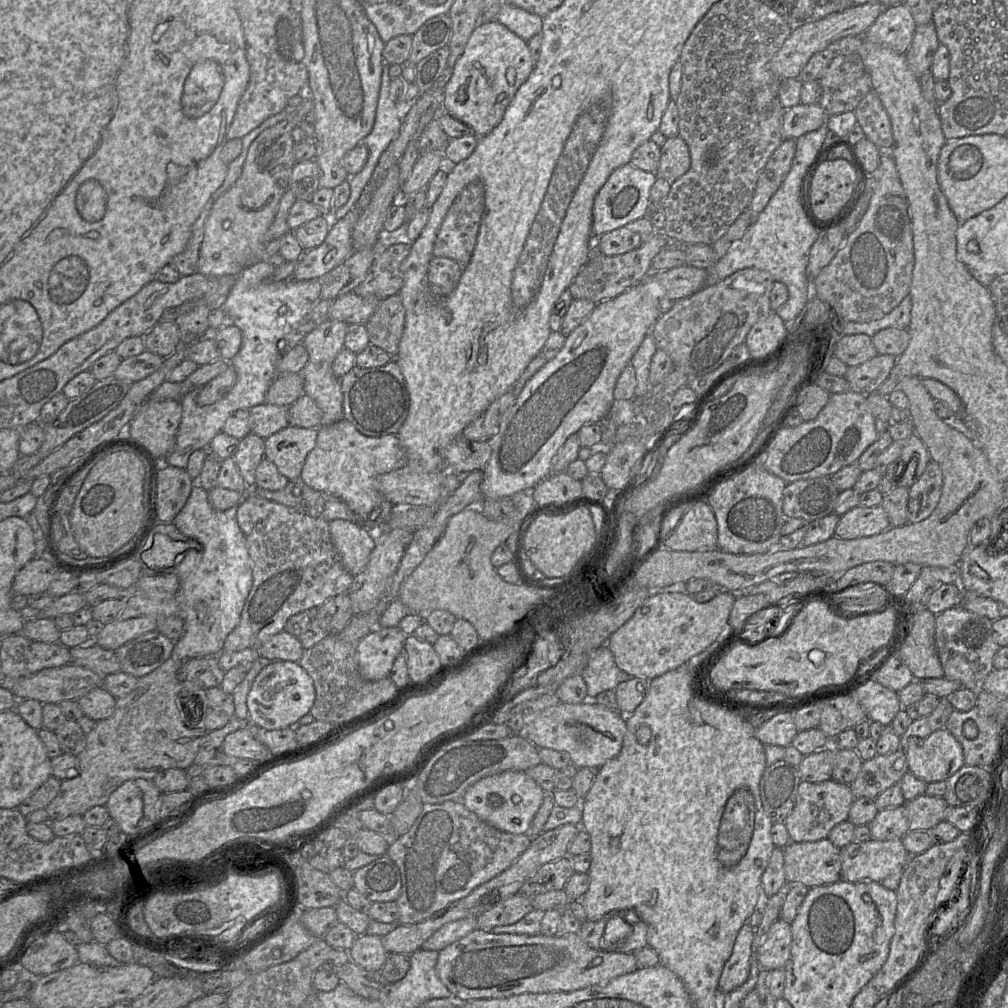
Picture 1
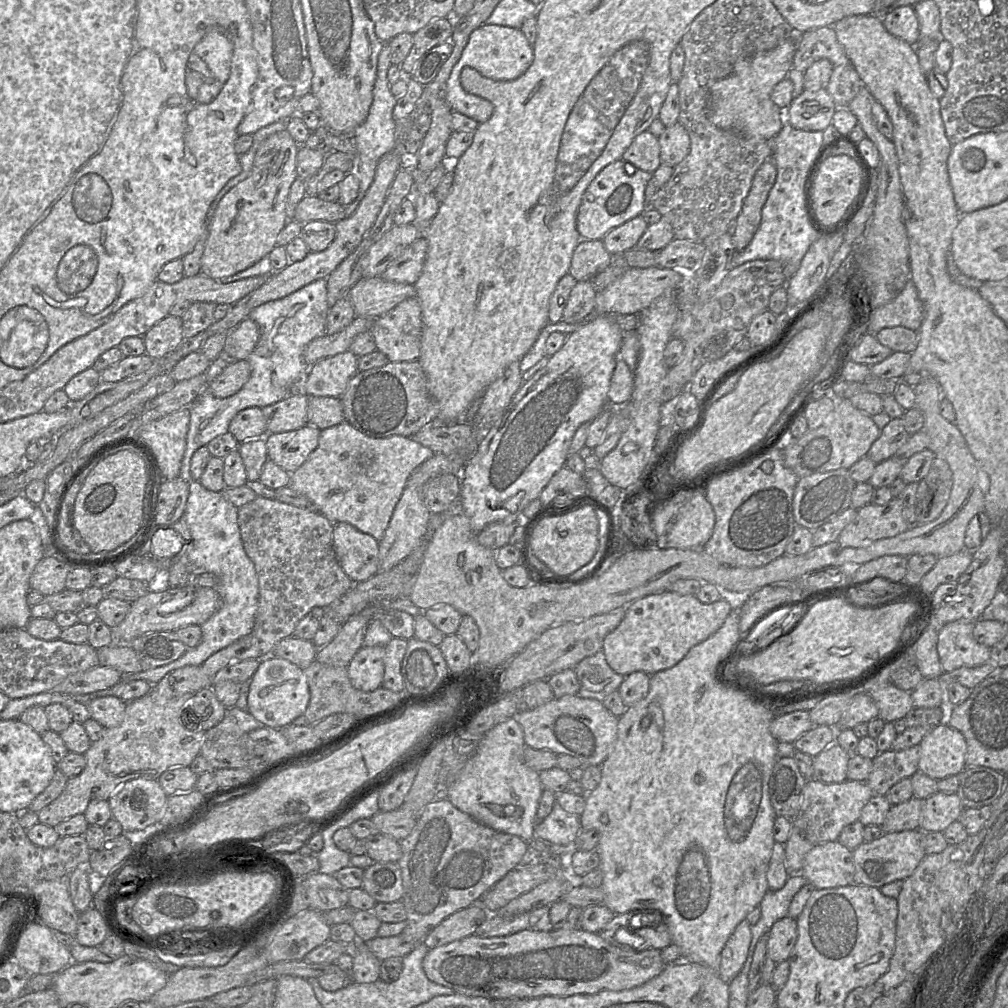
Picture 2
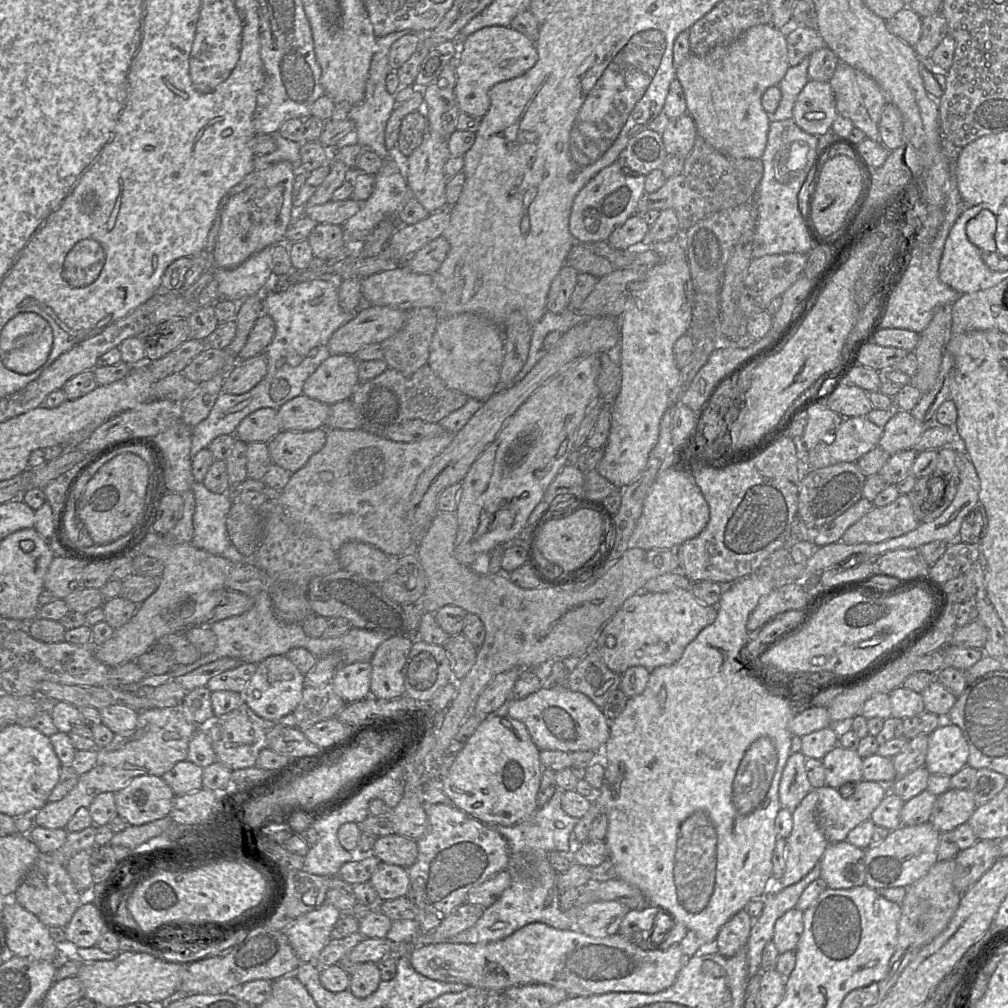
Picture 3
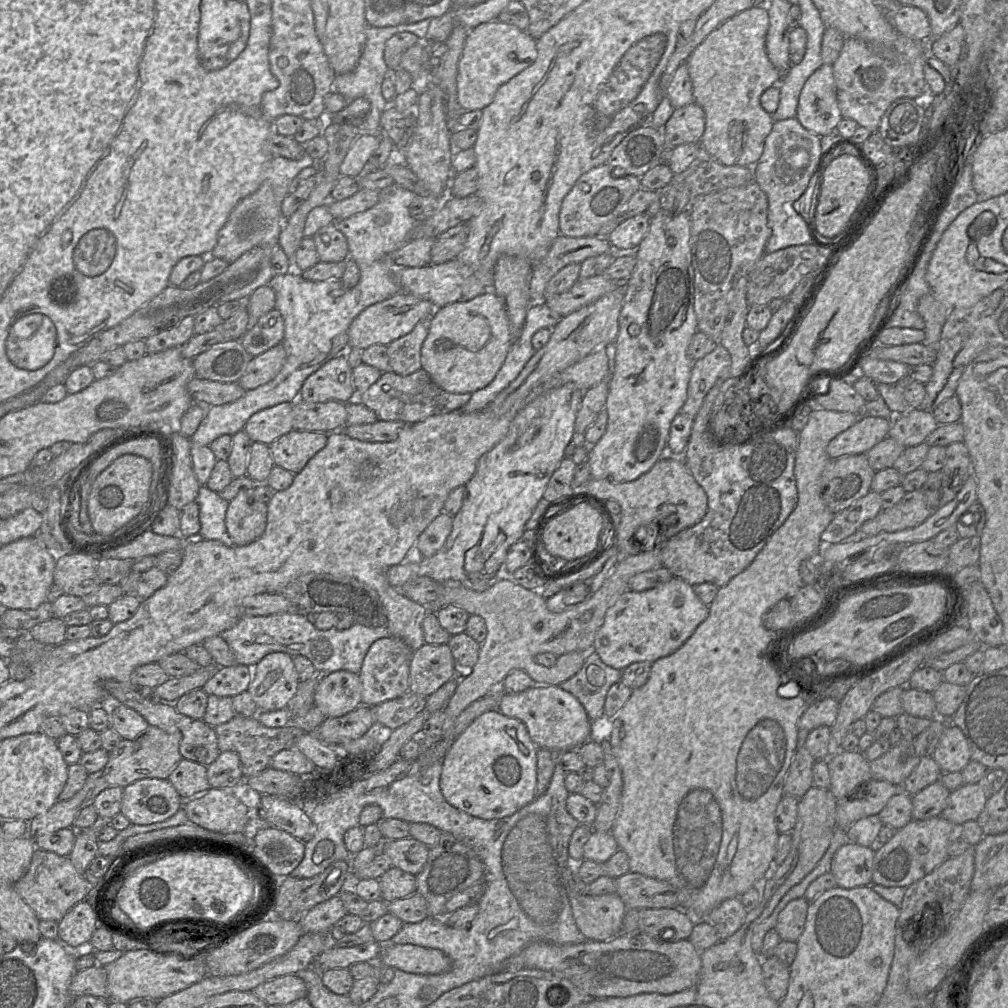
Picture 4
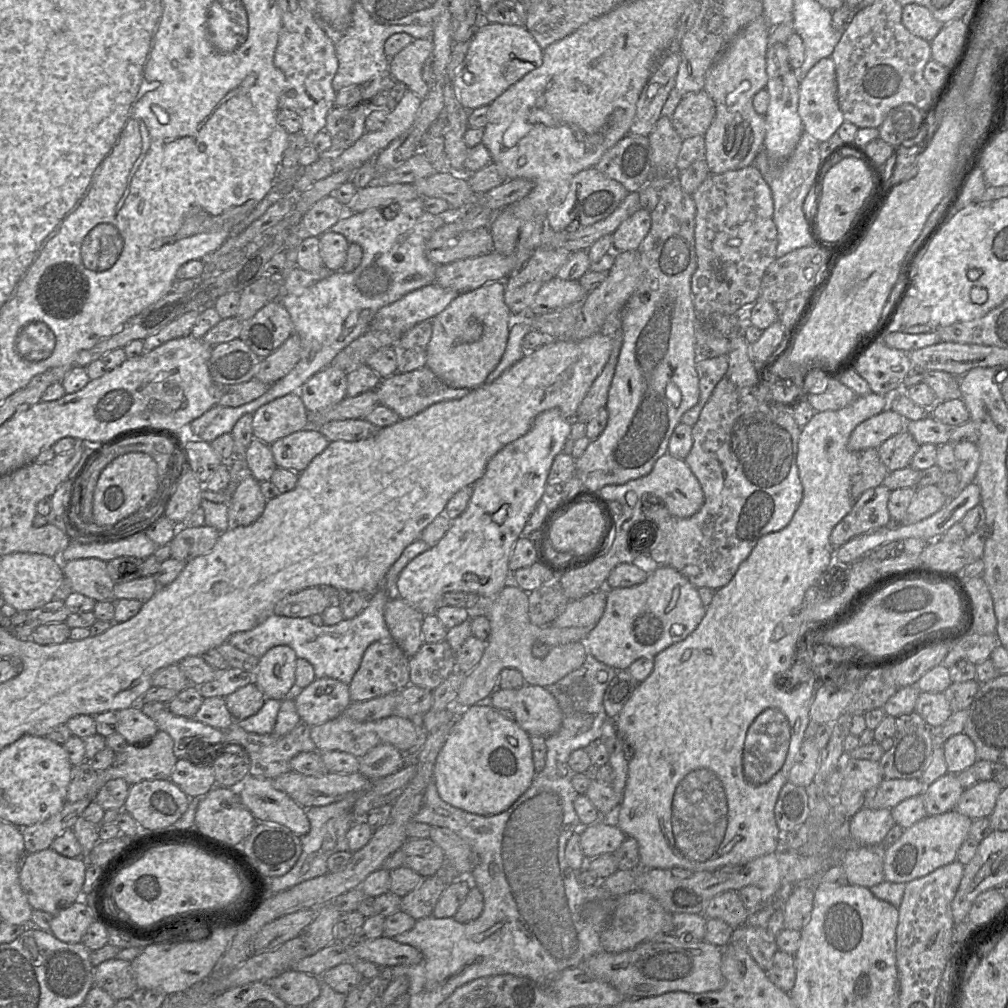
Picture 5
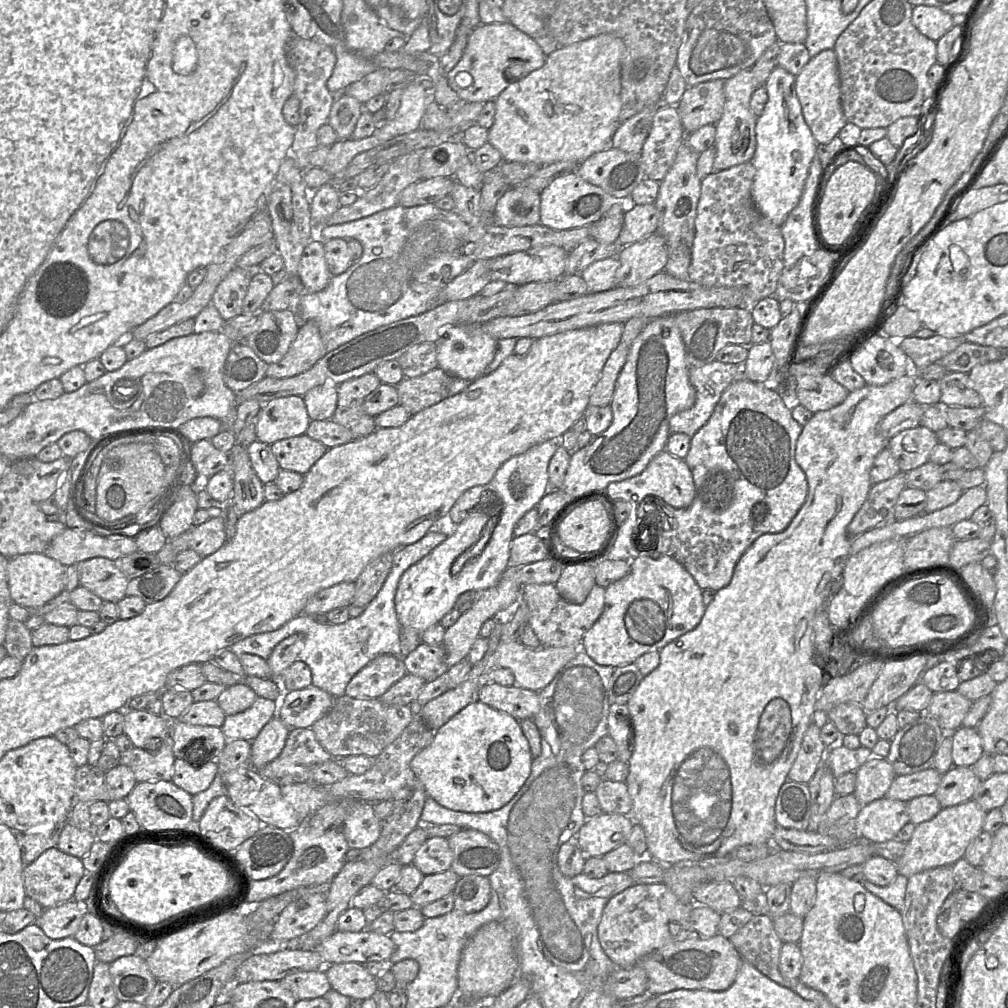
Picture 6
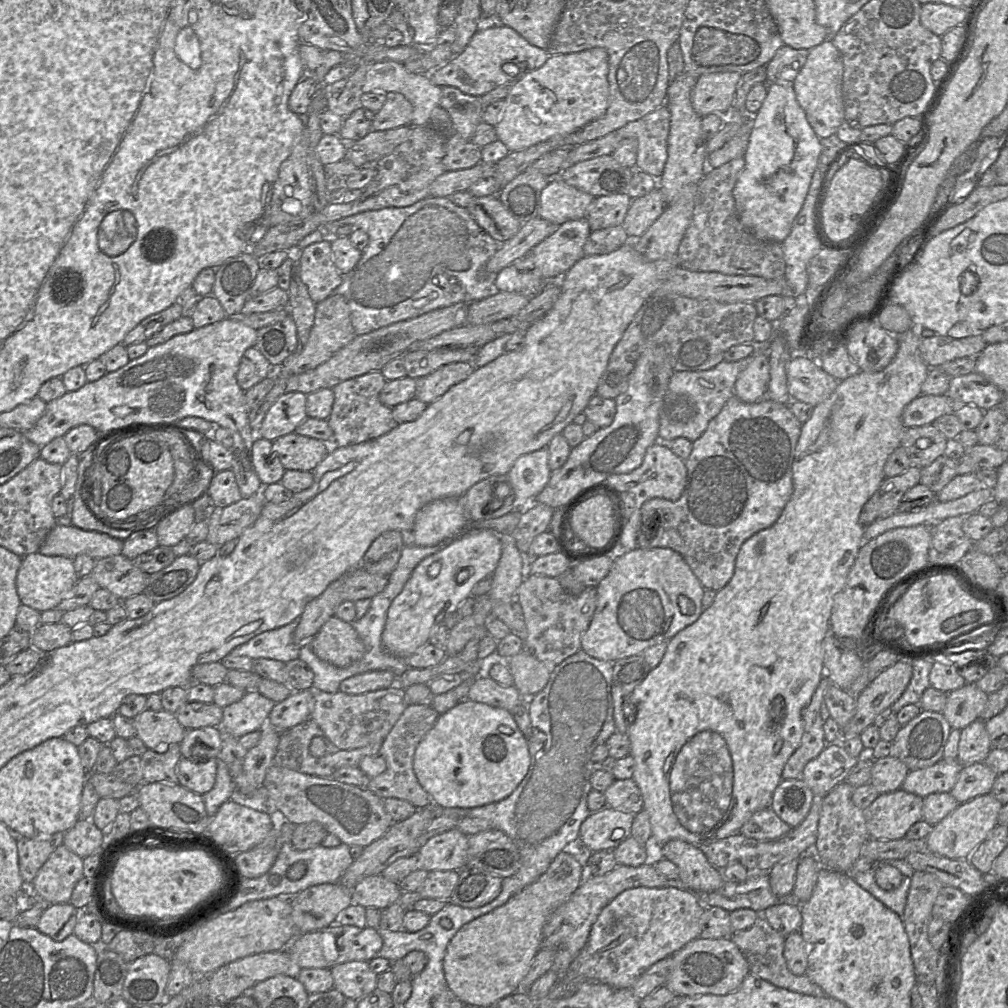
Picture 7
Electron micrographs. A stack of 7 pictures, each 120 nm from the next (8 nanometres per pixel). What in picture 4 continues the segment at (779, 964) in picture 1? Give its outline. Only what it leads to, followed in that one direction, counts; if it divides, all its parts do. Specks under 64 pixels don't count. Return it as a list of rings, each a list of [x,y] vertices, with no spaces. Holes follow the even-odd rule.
[[[804,897],[792,900],[780,912],[775,930],[783,941],[797,942],[804,931],[810,902]]]

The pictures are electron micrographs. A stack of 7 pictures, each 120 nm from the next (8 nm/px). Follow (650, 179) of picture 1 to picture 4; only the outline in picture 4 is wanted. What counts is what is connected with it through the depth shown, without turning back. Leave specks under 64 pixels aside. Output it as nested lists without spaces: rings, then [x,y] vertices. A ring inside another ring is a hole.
[[[607,164],[598,166],[583,174],[563,199],[559,213],[560,235],[567,237],[593,237],[600,229],[621,213],[631,196],[641,188],[638,177],[621,175],[620,169]]]

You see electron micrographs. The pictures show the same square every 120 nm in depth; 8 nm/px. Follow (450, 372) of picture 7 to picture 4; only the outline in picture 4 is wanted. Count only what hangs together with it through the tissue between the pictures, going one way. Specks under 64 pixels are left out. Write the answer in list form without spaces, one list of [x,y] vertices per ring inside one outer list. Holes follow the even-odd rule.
[[[424,369],[401,376],[393,371],[383,372],[368,389],[359,392],[355,400],[374,411],[380,421],[397,421],[415,424],[426,418],[453,411],[459,411],[471,397],[470,393],[450,393],[439,387]]]

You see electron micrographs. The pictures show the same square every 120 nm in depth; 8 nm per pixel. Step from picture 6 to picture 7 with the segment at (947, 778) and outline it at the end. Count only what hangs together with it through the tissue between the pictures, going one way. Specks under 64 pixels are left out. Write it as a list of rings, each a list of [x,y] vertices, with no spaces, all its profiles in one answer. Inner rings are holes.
[[[985,762],[963,766],[950,793],[959,804],[964,803],[979,795],[990,793],[997,776]]]

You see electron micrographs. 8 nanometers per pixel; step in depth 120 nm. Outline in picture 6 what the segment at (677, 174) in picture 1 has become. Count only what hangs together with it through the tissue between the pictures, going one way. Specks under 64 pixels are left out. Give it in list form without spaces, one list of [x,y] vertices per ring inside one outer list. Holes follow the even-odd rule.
[[[710,80],[686,88],[676,106],[686,134],[719,121],[725,105],[724,81]]]

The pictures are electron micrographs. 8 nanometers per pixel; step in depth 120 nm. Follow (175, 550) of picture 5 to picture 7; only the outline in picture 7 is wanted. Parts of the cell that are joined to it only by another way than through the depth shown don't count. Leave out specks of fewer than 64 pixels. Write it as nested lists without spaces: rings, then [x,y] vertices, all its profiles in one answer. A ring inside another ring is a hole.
[[[261,490],[229,506],[216,508],[209,519],[206,541],[220,547],[229,540],[238,539],[258,519],[265,502]]]

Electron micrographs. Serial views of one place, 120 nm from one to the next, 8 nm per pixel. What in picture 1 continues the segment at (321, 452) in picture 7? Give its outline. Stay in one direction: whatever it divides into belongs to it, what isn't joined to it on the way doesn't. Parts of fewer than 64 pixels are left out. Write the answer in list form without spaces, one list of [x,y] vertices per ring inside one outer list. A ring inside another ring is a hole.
[[[287,426],[264,439],[265,458],[289,481],[300,480],[305,461],[316,445],[318,430]]]

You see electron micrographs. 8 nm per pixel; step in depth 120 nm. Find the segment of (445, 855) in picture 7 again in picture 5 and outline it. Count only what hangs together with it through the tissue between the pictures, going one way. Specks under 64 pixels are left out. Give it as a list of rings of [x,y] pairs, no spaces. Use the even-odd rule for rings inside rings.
[[[408,839],[401,847],[404,853],[404,865],[422,878],[431,877],[445,861],[442,849],[431,839]]]

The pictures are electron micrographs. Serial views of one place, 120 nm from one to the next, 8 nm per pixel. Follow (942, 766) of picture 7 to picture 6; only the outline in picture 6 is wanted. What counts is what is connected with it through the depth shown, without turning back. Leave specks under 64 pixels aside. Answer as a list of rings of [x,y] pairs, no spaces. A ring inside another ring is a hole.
[[[933,767],[908,775],[896,775],[885,797],[908,802],[918,796],[934,795],[942,775]]]

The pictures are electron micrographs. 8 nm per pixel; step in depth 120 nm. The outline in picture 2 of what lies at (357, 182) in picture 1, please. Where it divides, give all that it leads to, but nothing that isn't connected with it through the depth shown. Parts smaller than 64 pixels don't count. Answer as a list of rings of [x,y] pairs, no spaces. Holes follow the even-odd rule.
[[[385,43],[378,56],[376,80],[373,87],[373,101],[368,116],[351,134],[355,145],[355,165],[352,172],[359,180],[359,191],[356,199],[345,207],[345,216],[343,218],[352,215],[364,198],[367,190],[373,182],[376,167],[380,158],[397,146],[397,123],[393,119],[393,109],[397,99],[391,93],[390,85],[387,80],[387,72],[392,65],[389,57],[390,48],[388,43]]]

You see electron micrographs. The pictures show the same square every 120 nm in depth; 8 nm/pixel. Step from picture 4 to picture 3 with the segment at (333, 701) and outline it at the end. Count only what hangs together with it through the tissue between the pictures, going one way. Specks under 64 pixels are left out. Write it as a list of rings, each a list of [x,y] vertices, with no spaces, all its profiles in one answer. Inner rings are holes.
[[[355,662],[342,666],[331,680],[333,689],[347,704],[370,696],[371,663]]]

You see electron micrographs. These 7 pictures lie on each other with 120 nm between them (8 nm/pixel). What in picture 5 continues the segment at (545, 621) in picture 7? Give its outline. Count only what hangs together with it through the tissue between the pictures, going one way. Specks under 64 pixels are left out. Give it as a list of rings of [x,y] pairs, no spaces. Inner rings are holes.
[[[602,588],[587,596],[570,600],[551,625],[560,628],[586,627],[593,629],[603,616],[607,603],[607,589]]]

